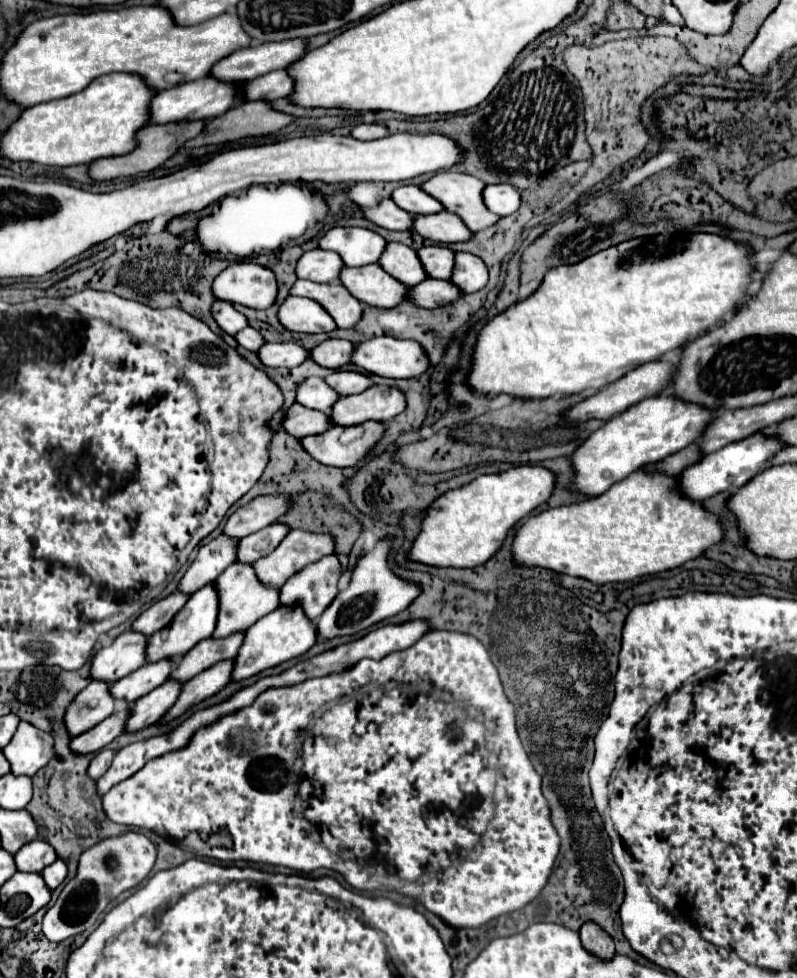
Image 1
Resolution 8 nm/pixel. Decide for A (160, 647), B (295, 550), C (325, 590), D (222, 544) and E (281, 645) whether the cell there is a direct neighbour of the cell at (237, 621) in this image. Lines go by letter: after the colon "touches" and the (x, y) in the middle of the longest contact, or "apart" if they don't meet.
A: touches (217, 606)
B: touches (262, 580)
C: touches (279, 596)
D: touches (224, 569)
E: touches (262, 616)

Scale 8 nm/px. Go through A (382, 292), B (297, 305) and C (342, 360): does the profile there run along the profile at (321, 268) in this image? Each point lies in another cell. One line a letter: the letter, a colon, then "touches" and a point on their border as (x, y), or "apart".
A: touches (340, 273)
B: apart
C: apart

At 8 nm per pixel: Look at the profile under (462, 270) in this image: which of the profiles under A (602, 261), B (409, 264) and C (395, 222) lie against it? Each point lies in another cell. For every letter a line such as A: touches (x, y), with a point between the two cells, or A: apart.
A: apart
B: apart
C: apart

